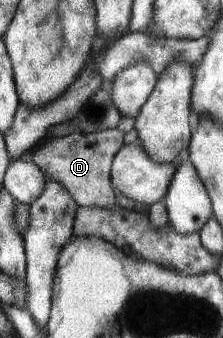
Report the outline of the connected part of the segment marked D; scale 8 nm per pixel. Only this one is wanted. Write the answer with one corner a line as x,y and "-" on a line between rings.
116,127
96,132
74,132
65,137
52,138
30,157
42,170
46,179
64,186
78,206
114,209
119,206
111,183
114,155
124,144
124,135

